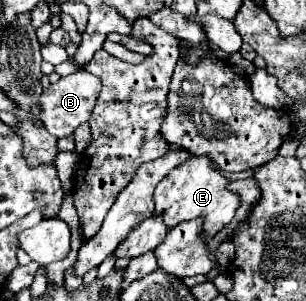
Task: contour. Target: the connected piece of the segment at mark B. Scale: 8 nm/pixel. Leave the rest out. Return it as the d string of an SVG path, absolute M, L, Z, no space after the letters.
M77 70L75 74L63 76L59 78L57 84L51 84L49 88L45 88L41 94L41 122L45 124L49 134L63 138L73 134L79 124L87 122L93 112L99 90L101 90L101 80L89 74L87 70Z

